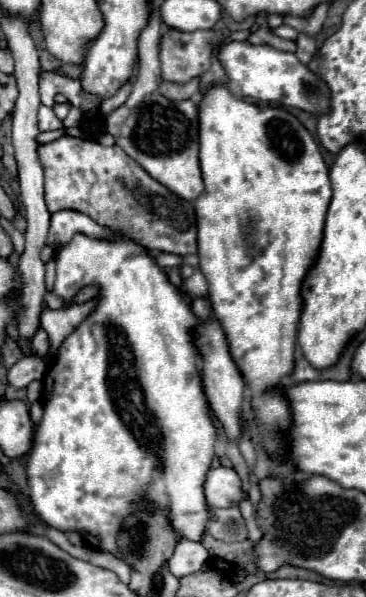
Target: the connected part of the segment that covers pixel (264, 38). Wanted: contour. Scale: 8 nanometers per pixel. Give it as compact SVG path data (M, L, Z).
M267 26L255 30L255 32L249 36L249 42L251 42L251 44L267 44L267 46L277 48L277 50L283 50L283 52L295 52L295 42L283 40L283 38L275 36L275 34L271 32L271 28L267 28Z

